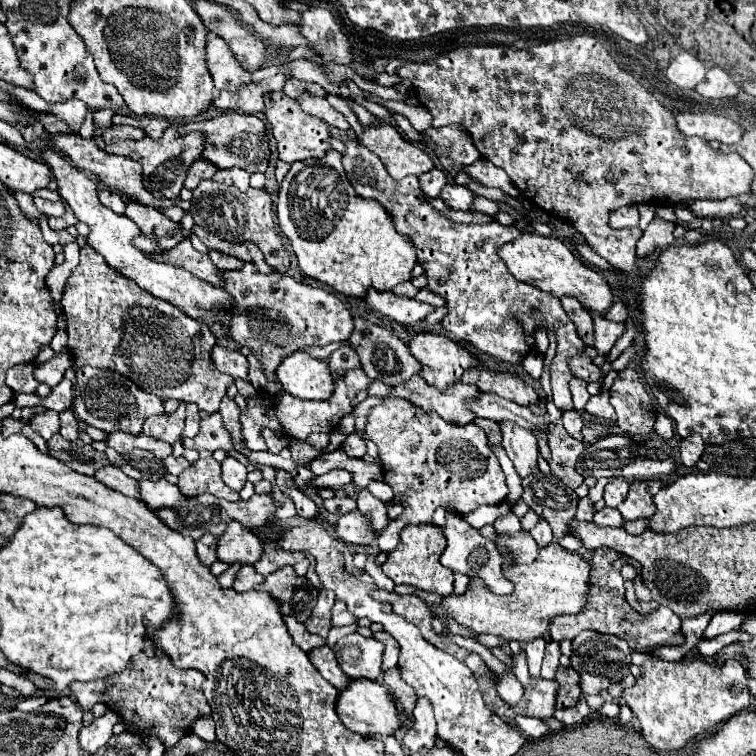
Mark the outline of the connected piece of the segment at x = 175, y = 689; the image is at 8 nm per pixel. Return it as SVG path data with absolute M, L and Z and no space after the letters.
M137 654L121 674L111 674L93 682L71 682L69 690L83 710L91 710L101 702L117 712L127 726L133 726L139 736L155 736L165 744L165 750L171 750L183 734L191 732L195 720L211 716L211 706L201 690L203 682L205 674L197 670L179 670L167 656L147 658L145 654Z

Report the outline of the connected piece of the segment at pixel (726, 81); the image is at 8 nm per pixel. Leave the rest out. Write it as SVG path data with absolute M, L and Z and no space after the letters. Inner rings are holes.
M719 66L711 68L705 76L705 80L695 88L703 98L709 100L721 100L721 98L733 98L741 92L741 88L733 82L731 74Z

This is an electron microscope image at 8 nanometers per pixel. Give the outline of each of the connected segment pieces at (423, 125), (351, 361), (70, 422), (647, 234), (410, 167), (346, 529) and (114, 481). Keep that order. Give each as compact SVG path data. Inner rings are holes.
M374 95L370 96L370 101L377 102L381 104L381 106L389 108L392 112L404 115L417 131L424 132L431 126L432 116L428 110L421 105L411 107L403 102L384 100Z
M341 346L329 356L329 370L331 370L331 374L339 374L339 372L351 370L355 366L359 366L357 354L353 354L353 350L349 350L349 346Z
M65 410L61 412L61 434L65 434L67 440L79 440L79 432L81 432L81 424L77 420L77 416L73 414L73 410Z
M655 218L637 242L637 256L655 258L657 254L661 254L667 246L673 244L675 240L673 230L675 230L675 222L665 222L661 218Z
M379 124L365 128L359 142L375 152L393 180L401 180L409 174L425 174L435 168L433 158L413 142L407 142L399 130L391 124Z
M359 510L343 514L335 524L335 532L339 540L351 546L369 546L375 540L375 532L369 524L369 518L365 518Z
M111 464L97 468L97 470L95 470L95 478L97 478L99 482L103 482L105 486L109 486L109 488L125 494L125 496L139 498L139 494L137 494L137 482L135 482L133 478L129 478L123 470L113 468Z

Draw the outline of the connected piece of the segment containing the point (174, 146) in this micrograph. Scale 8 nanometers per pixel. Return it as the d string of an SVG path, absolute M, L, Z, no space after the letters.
M169 124L169 128L163 132L163 136L159 140L153 140L149 136L141 138L141 140L127 140L127 142L113 142L111 146L103 146L105 150L109 150L111 154L119 154L119 156L129 156L131 152L141 154L143 162L143 170L145 170L145 186L149 186L149 190L153 190L153 194L165 194L165 196L179 196L183 182L187 178L189 166L201 156L203 144L205 144L205 134L203 132L187 132L187 134L179 134L179 128L183 124Z

